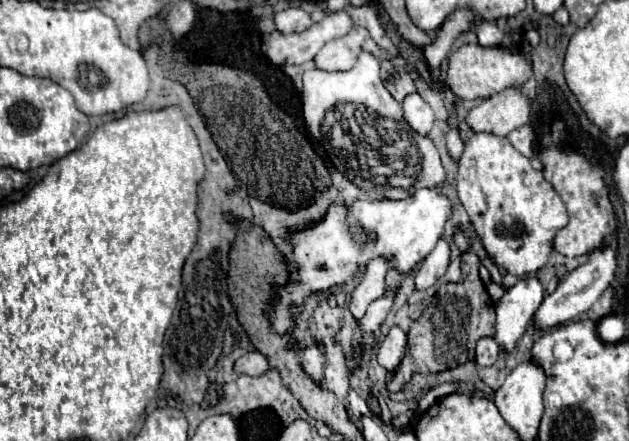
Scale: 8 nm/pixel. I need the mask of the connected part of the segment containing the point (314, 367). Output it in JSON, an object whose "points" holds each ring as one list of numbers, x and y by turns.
{"points":[[312,343,302,351,302,357,300,357,304,373,318,385,324,383,324,367,326,367,324,353,326,353,326,347,322,343]]}

